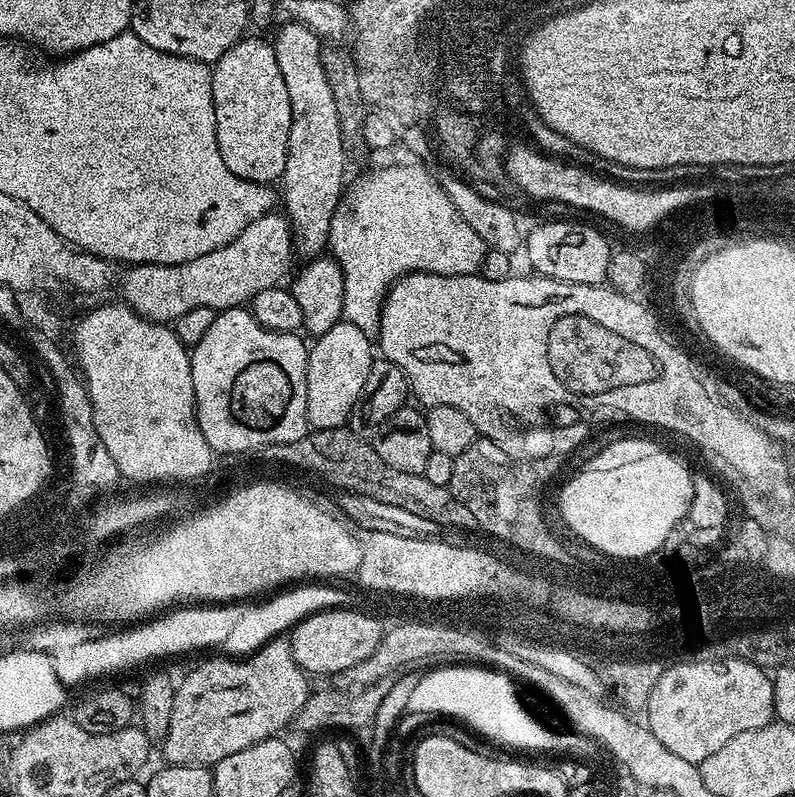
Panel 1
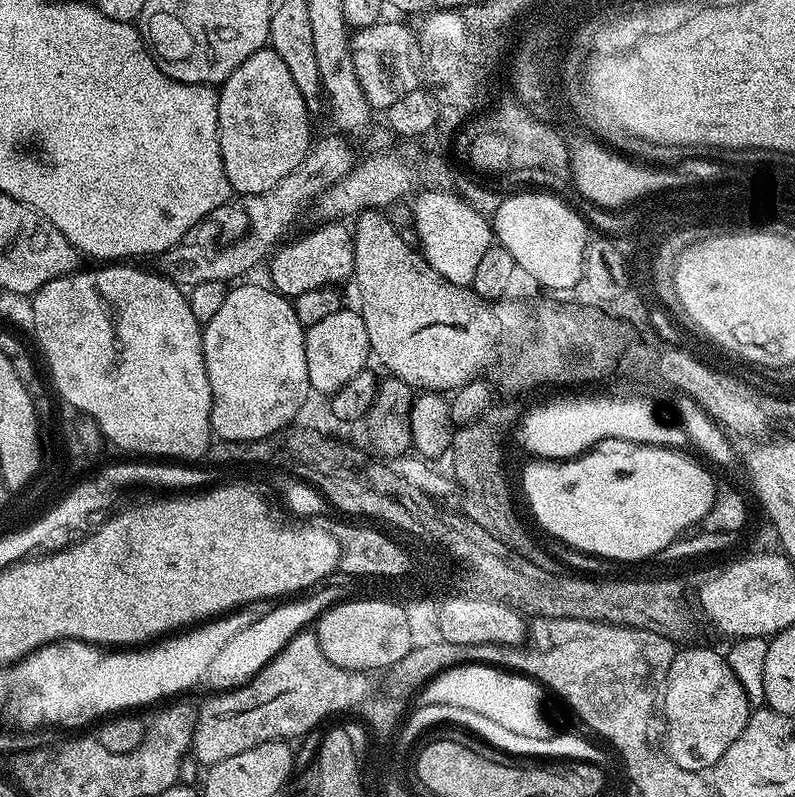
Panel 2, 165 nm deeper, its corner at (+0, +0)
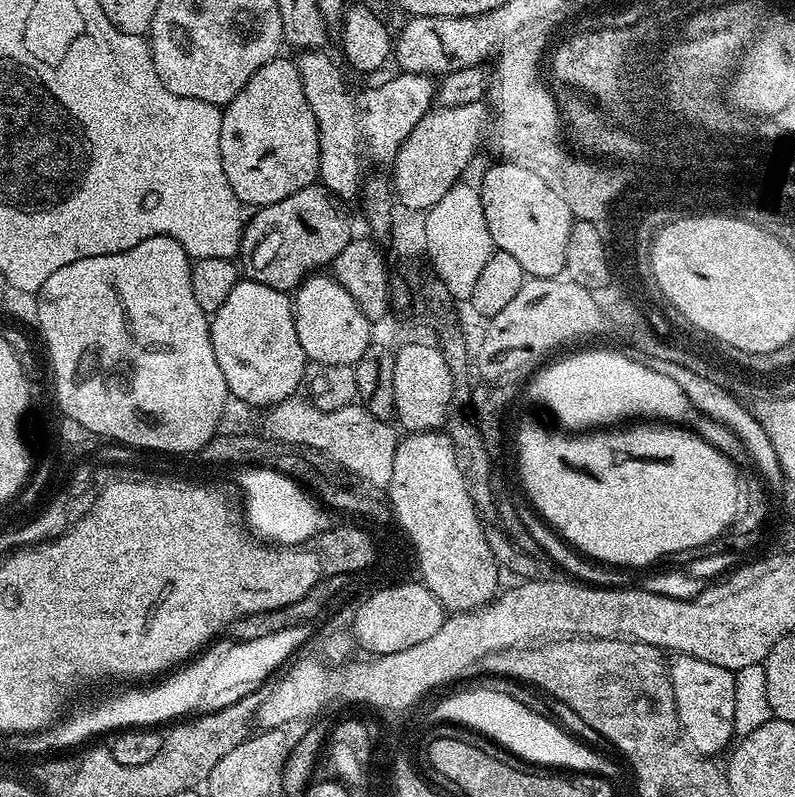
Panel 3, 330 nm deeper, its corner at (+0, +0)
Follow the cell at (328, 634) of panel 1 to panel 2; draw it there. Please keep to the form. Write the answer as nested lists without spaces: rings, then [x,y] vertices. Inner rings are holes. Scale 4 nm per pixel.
[[[348,600],[337,602],[328,611],[321,614],[315,621],[314,631],[318,646],[322,646],[322,654],[334,662],[334,666],[345,668],[348,672],[366,672],[372,669],[385,669],[395,666],[399,659],[406,658],[406,654],[413,648],[412,621],[404,612],[403,603],[391,604],[388,600]]]

